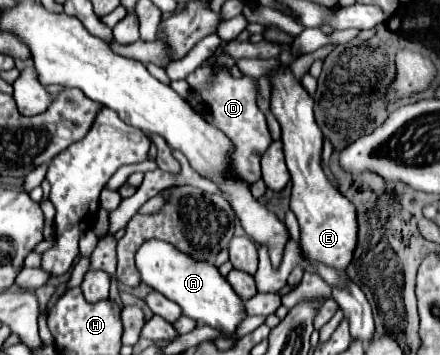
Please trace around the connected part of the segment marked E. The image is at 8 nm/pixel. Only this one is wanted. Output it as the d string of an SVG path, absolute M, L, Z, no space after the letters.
M280 67L272 75L272 103L270 111L282 127L282 143L286 165L292 175L292 201L290 209L296 219L300 219L300 243L302 249L316 261L346 269L356 247L356 209L354 205L340 195L334 185L328 181L320 167L322 153L322 131L316 125L312 111L312 97L306 89L292 77L290 67Z

